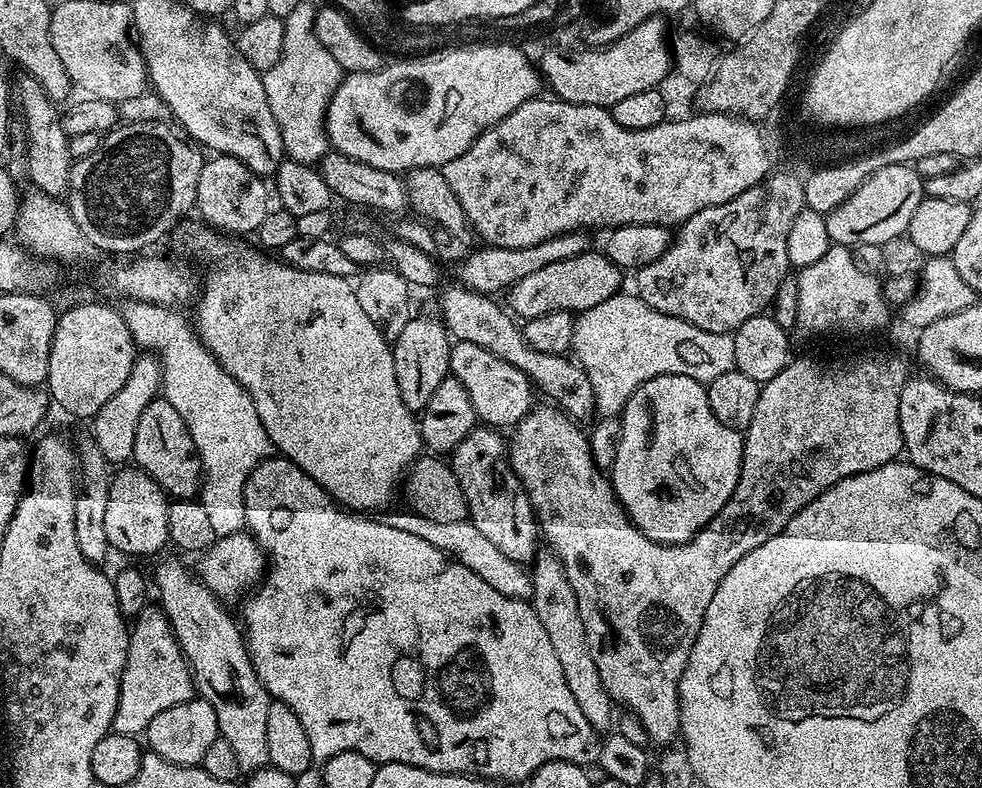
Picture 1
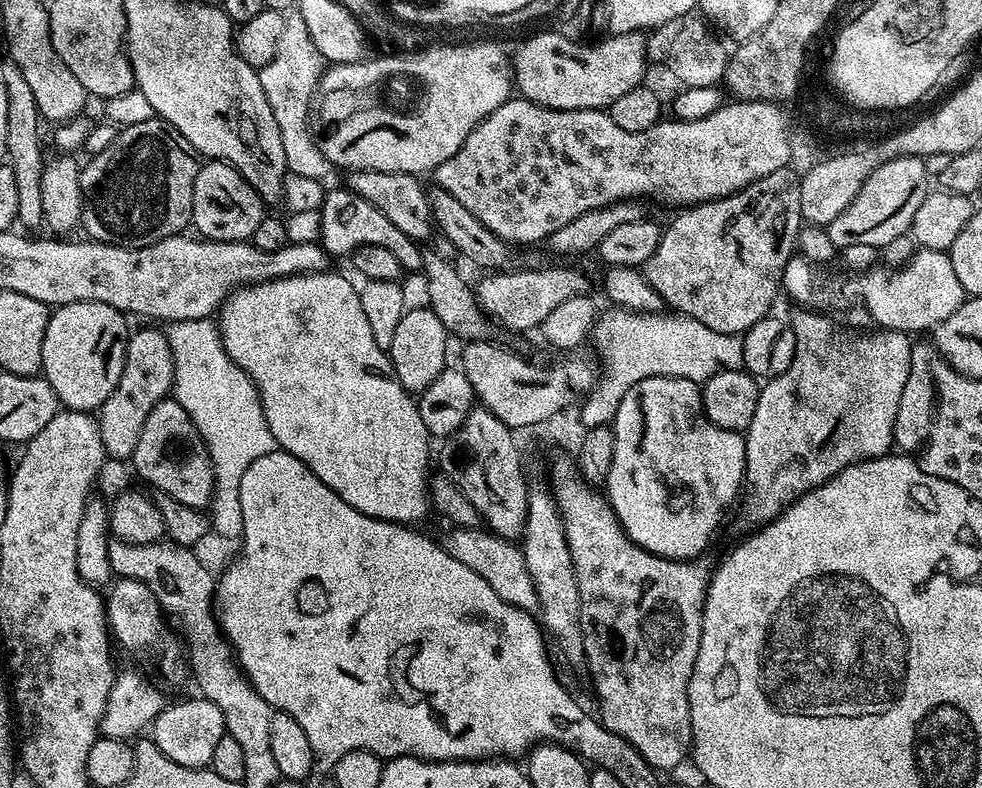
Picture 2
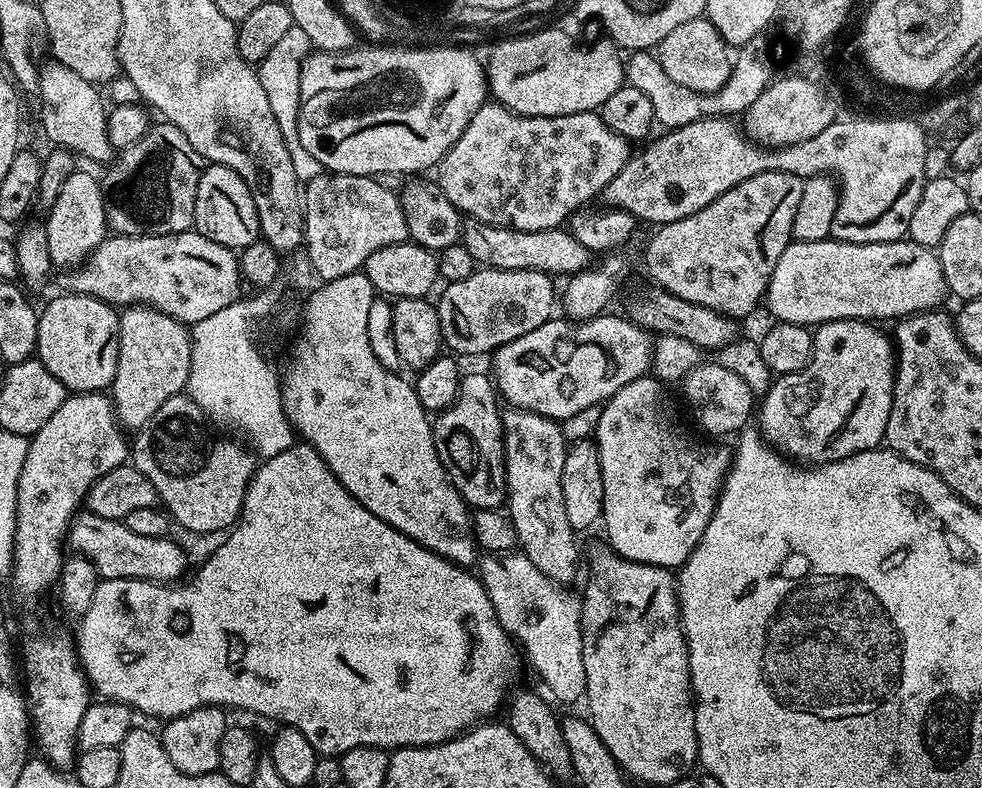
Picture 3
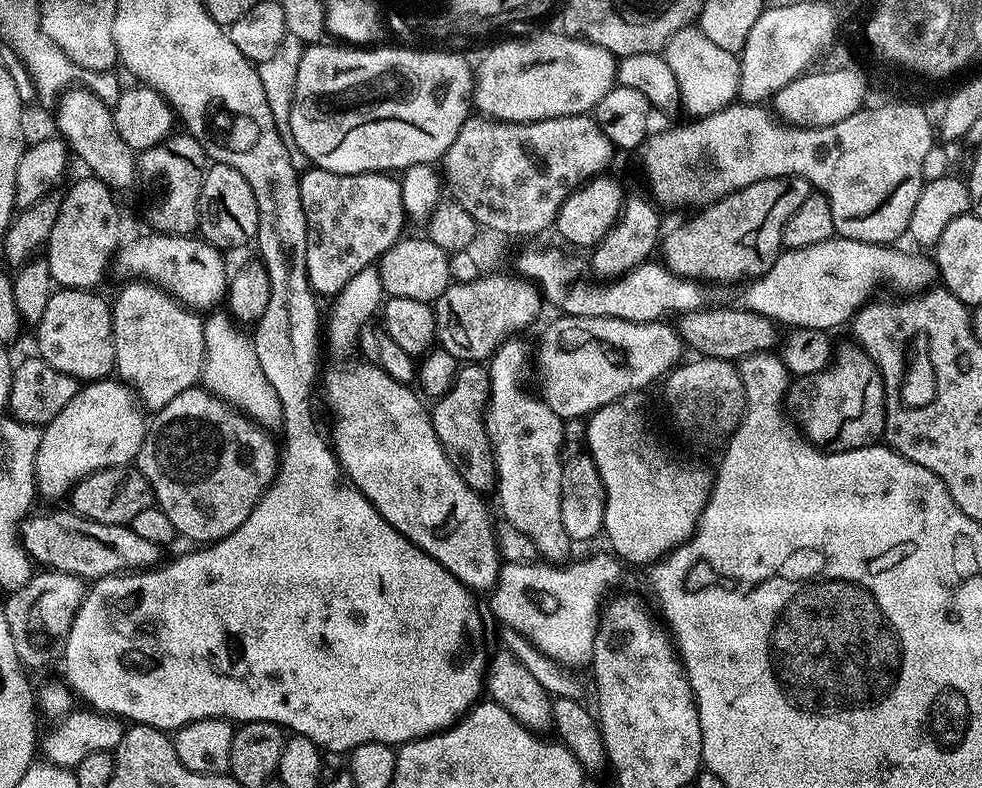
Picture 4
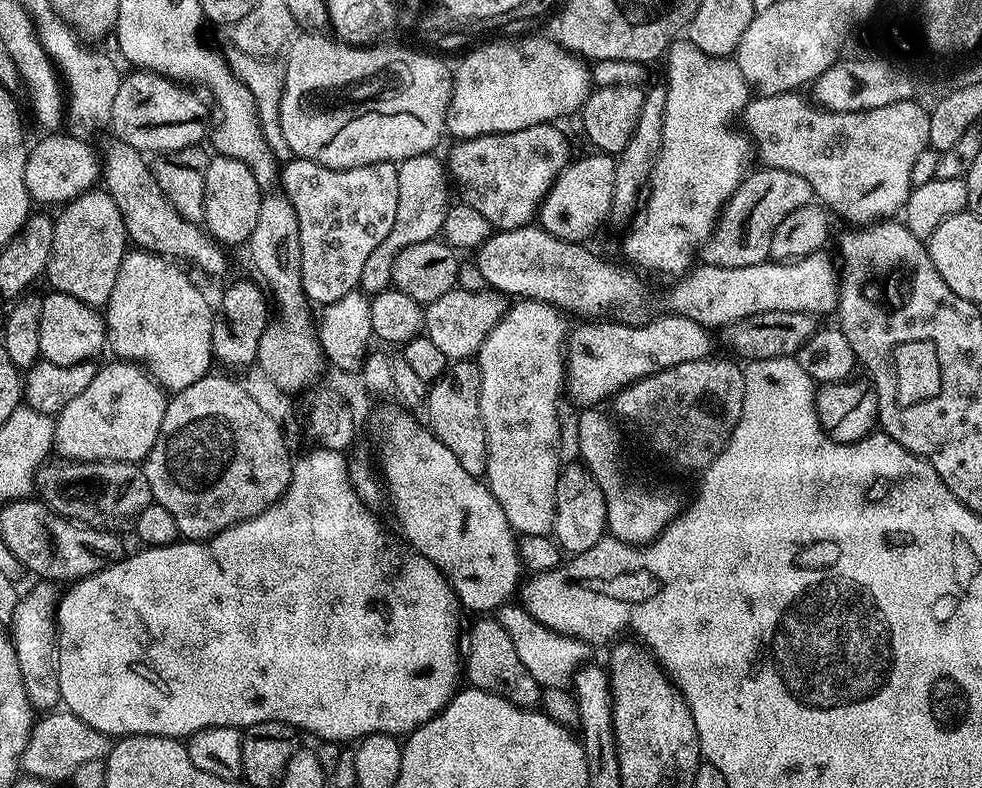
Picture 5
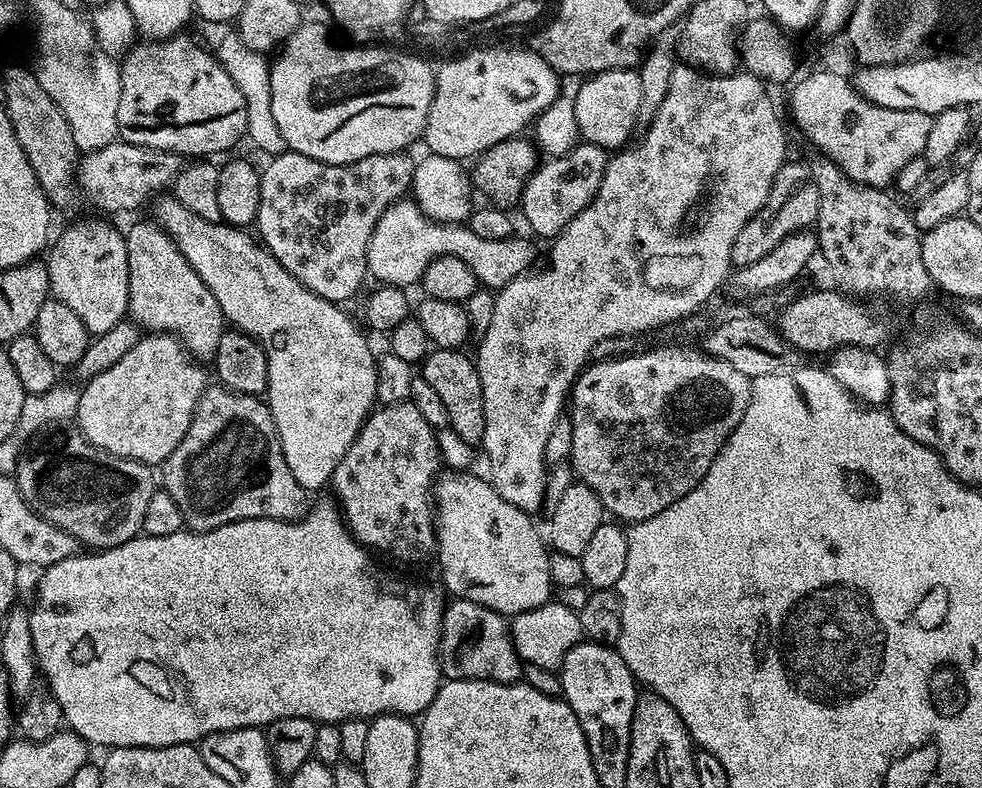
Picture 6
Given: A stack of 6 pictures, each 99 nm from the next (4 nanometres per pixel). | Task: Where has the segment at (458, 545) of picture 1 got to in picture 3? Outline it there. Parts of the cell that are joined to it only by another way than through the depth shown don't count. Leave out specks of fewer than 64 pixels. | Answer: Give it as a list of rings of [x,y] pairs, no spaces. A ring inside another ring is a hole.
[[[519,550],[481,555],[478,560],[478,575],[504,628],[514,637],[515,643],[522,649],[527,663],[529,660],[533,670],[544,679],[545,686],[564,704],[572,704],[576,699],[581,699],[581,597],[577,593],[575,596],[571,592],[573,590],[571,587],[556,584],[550,578],[546,578],[546,574],[542,574],[542,570],[538,570],[538,566],[534,566],[534,562],[530,562],[530,558],[526,558]]]

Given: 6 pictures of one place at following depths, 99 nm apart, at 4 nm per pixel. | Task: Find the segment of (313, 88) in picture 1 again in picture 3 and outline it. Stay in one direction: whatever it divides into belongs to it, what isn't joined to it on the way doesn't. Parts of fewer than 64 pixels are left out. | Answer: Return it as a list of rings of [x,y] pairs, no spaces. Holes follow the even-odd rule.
[[[294,26],[286,30],[286,35],[274,45],[274,50],[270,50],[270,54],[266,54],[266,58],[258,66],[262,90],[266,90],[266,99],[270,102],[270,111],[274,113],[274,122],[278,122],[278,130],[282,130],[282,142],[286,142],[286,150],[290,150],[290,162],[294,162],[294,174],[301,182],[307,182],[322,175],[318,158],[314,158],[298,138],[300,75],[302,66],[312,51],[310,38],[306,38],[306,33],[301,28]]]

